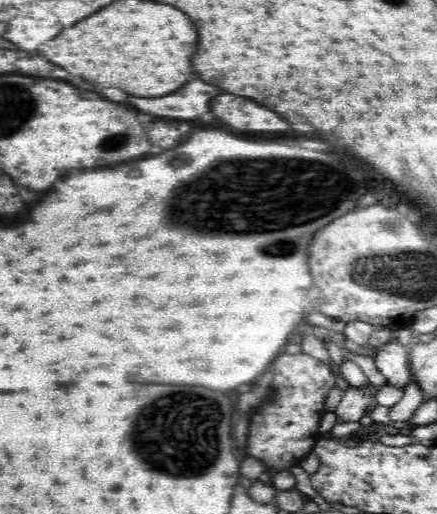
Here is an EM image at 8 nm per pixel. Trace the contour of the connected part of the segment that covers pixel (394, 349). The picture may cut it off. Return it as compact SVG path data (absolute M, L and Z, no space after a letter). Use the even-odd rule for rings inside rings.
M392 340L376 350L377 370L387 379L389 385L404 389L410 379L409 348Z

